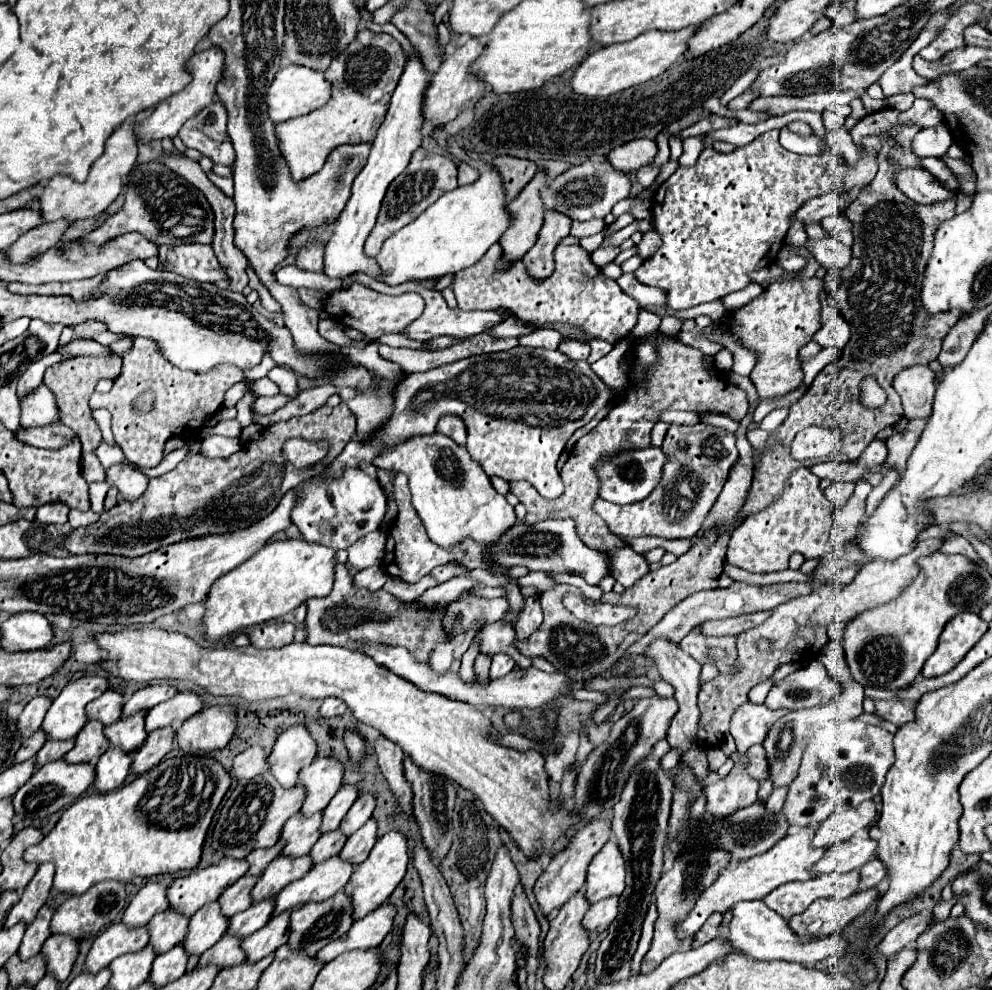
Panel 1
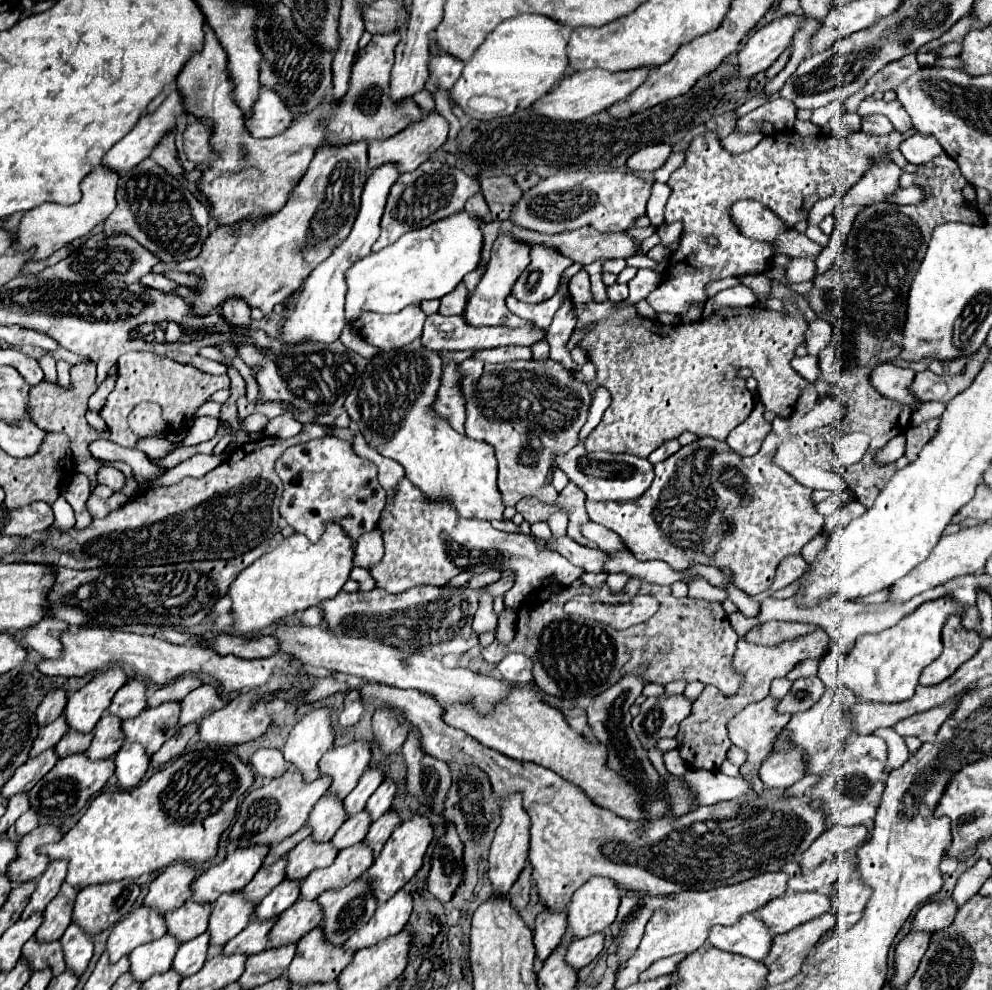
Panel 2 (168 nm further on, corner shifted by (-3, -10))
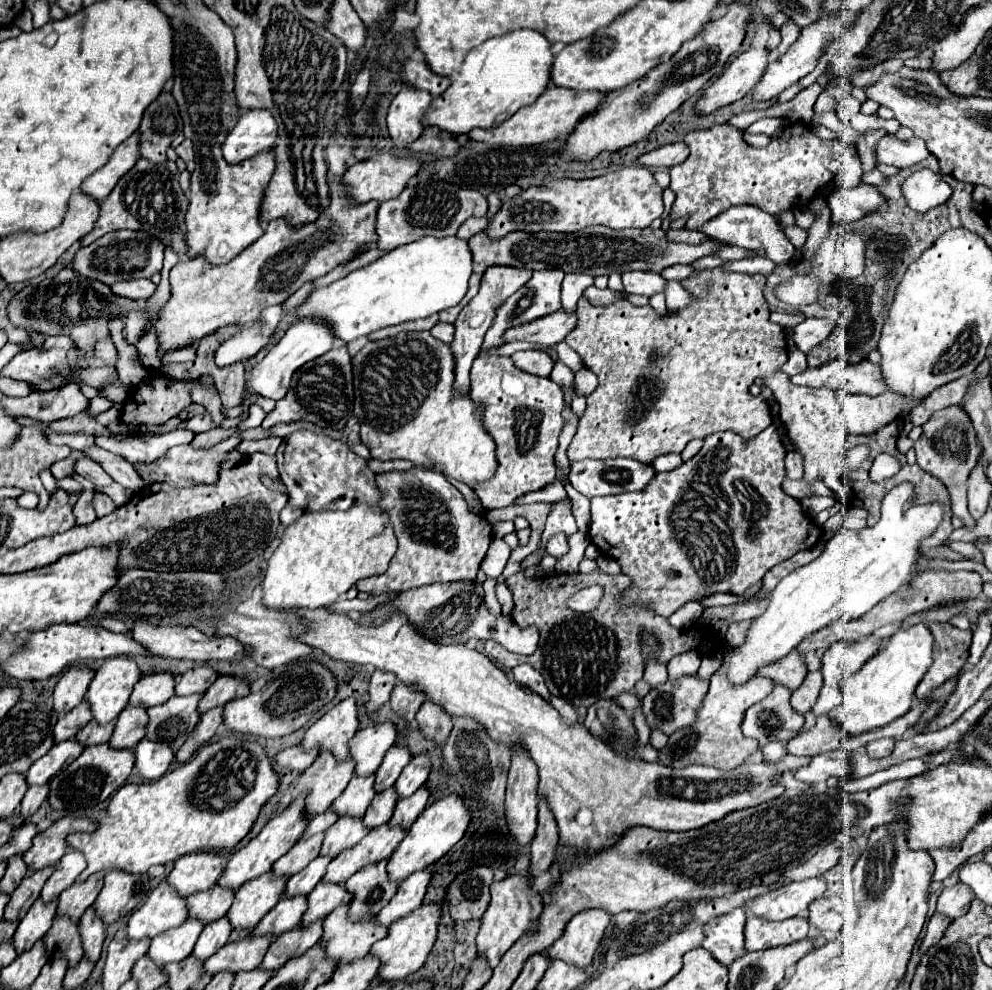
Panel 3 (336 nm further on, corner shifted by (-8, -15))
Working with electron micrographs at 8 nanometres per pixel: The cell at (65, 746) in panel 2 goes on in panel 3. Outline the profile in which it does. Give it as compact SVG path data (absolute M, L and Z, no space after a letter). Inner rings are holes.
M95 721L87 723L87 727L83 727L77 733L77 743L83 747L91 747L91 745L99 745L99 743L107 743L109 737L113 733L113 721L107 725L97 725Z

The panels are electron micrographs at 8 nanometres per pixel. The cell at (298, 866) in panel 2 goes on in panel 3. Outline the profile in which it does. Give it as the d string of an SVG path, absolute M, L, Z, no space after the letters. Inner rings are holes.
M339 819L337 823L331 825L329 831L325 831L325 839L321 845L321 853L319 855L327 855L331 859L335 859L335 855L343 853L347 847L353 847L355 843L359 843L365 835L369 833L369 829L365 829L361 825L361 819Z

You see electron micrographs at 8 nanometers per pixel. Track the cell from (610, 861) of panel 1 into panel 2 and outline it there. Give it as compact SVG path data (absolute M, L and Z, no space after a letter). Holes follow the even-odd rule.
M592 878L568 904L566 930L570 930L574 940L604 932L616 920L618 906L620 894L614 890L614 882L606 882L606 878Z

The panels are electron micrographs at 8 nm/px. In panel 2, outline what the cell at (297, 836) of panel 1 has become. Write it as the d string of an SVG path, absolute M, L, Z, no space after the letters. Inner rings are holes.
M330 792L316 802L306 824L314 828L312 830L314 840L330 840L332 834L342 826L342 822L346 822L344 800Z

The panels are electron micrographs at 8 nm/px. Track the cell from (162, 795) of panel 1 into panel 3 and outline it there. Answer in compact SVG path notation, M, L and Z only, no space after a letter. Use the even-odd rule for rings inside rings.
M229 735L217 743L209 743L207 747L197 751L193 759L165 773L157 781L141 785L123 785L111 797L111 803L107 807L107 823L99 825L93 833L75 833L67 837L69 847L81 851L87 859L87 869L79 875L79 879L85 881L93 873L113 869L143 875L149 871L149 867L165 865L187 853L231 851L249 833L263 803L271 795L275 795L277 783L279 777L265 755L265 747L259 741Z

